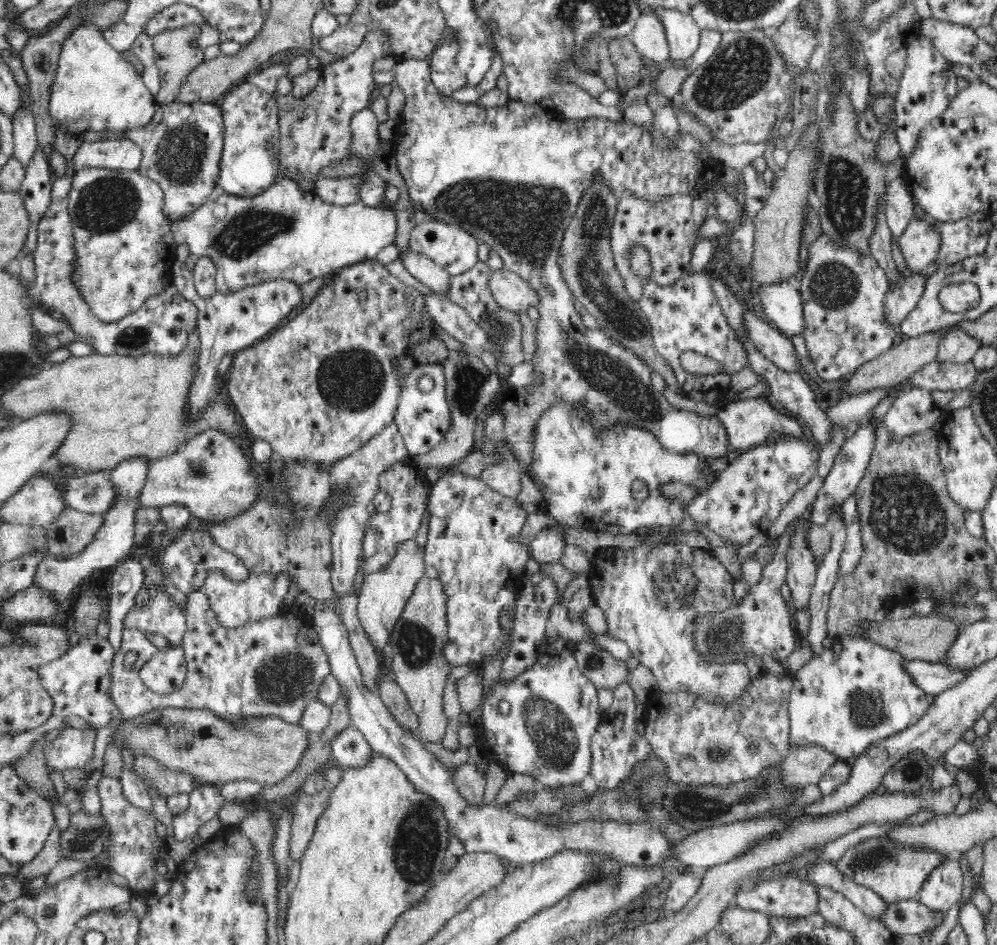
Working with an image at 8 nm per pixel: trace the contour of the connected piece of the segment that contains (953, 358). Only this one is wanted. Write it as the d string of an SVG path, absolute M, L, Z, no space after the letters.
M950 330L938 342L936 360L950 364L970 362L980 348L979 341L964 330Z

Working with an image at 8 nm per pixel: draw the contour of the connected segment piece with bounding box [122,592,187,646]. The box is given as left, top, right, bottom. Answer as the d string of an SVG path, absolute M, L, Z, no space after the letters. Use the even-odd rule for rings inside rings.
M157 592L139 608L135 607L124 616L123 628L141 630L142 633L163 636L171 646L181 646L187 630L187 620L176 607L169 593Z

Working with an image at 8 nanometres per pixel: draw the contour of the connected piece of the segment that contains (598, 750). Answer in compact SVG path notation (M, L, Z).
M628 680L621 682L613 690L613 702L603 712L602 724L610 726L614 730L614 734L610 736L598 736L594 733L591 738L592 764L590 764L590 772L596 785L603 790L616 790L620 788L620 784L624 779L630 778L631 770L638 761L645 761L651 752L650 743L646 740L645 735L634 733L634 710L636 708L636 695L630 686Z

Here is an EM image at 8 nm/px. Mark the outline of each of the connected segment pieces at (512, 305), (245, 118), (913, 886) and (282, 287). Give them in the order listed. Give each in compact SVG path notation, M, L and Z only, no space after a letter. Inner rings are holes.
M506 268L494 270L490 274L488 286L498 307L514 313L514 315L528 313L530 306L538 307L540 298L528 282L514 271Z
M241 82L217 102L224 123L224 144L220 173L215 188L218 192L253 197L277 180L279 169L278 105L267 92L248 82Z
M878 835L862 839L855 846L850 846L836 863L836 869L854 884L873 890L883 902L893 905L900 901L917 900L926 878L929 878L934 870L938 870L945 860L946 857L937 850L903 846L897 840Z
M180 261L173 264L172 281L178 295L190 300L198 310L197 328L201 356L199 370L195 373L193 384L190 385L190 397L185 411L186 422L194 422L205 409L211 386L216 382L218 366L225 354L252 347L279 327L285 326L289 322L288 316L302 304L302 290L298 283L290 279L271 279L255 285L244 285L244 288L228 294L222 294L217 290L212 298L201 298L193 279L189 276L186 263Z

